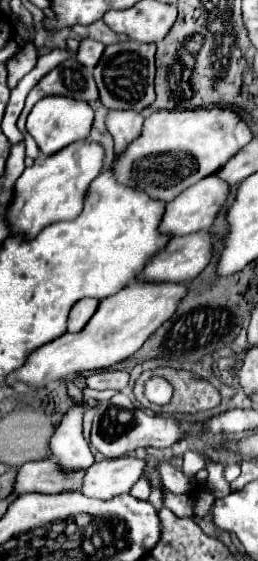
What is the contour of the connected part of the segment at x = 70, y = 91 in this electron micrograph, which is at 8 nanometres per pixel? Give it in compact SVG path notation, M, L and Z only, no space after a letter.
M74 58L62 62L60 66L56 66L54 70L50 70L28 94L26 98L26 106L18 118L18 128L22 132L26 132L26 118L32 110L32 106L50 94L62 94L62 96L72 96L78 100L98 100L98 88L94 84L94 76L92 70L84 68L80 62L76 62Z

